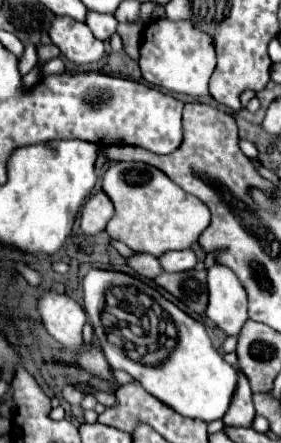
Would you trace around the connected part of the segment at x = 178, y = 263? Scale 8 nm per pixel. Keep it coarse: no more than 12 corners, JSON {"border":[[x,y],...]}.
{"border":[[171,250],[159,256],[165,272],[191,270],[193,250]]}

